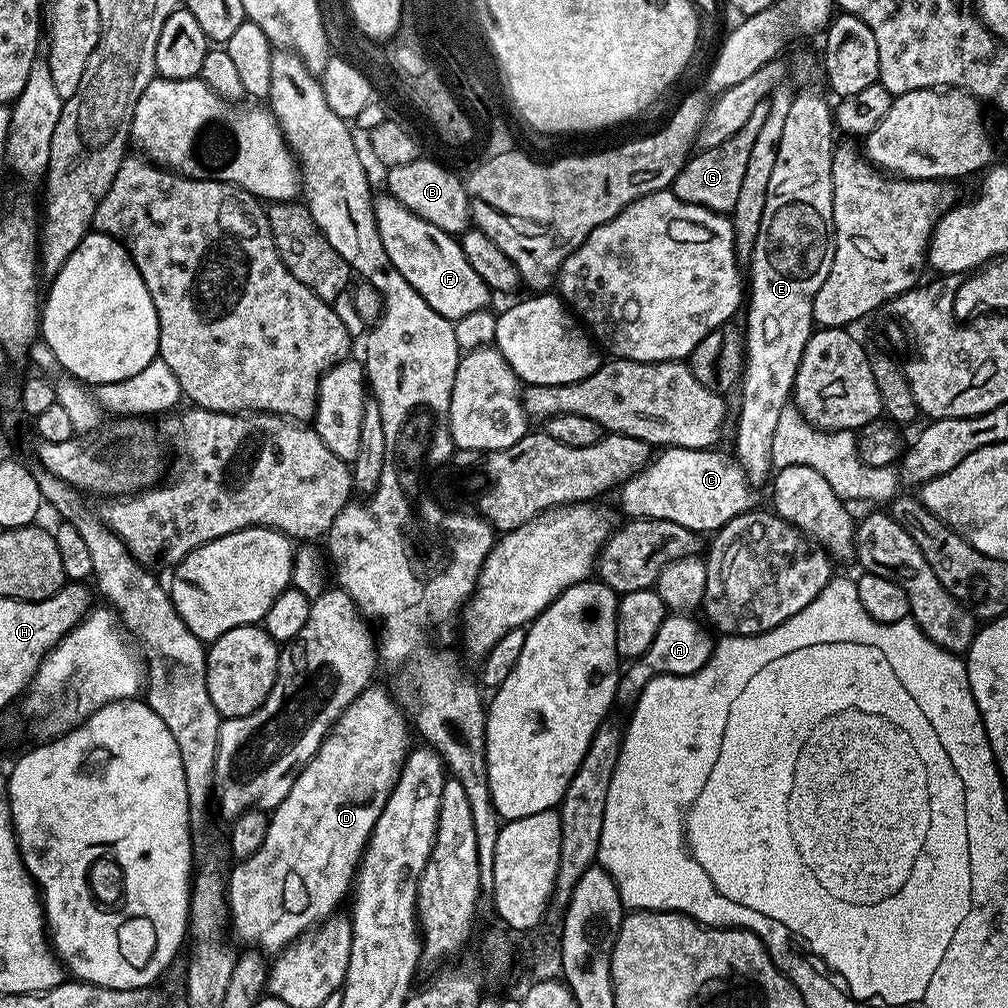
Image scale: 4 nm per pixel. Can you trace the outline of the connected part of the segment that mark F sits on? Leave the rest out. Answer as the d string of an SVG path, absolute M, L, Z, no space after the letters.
M389 194L375 197L374 218L378 238L382 238L390 262L394 262L398 274L402 274L402 278L406 278L406 282L410 282L410 286L414 286L438 314L455 322L466 314L474 314L474 310L489 307L490 289L478 274L474 274L470 262L466 262L466 254L462 254L462 246L455 235L412 213L398 198Z

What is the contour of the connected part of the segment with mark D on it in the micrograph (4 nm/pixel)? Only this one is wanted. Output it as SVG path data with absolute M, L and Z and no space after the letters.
M376 687L365 688L337 718L327 738L318 746L314 758L296 773L290 794L286 794L279 806L271 809L266 842L262 842L250 858L239 861L233 872L231 869L227 877L230 932L244 946L255 946L265 954L279 954L293 940L311 933L333 915L339 909L336 907L343 902L344 895L345 900L349 895L364 847L372 837L374 822L378 822L378 814L382 814L410 751L409 717L389 689L387 692Z

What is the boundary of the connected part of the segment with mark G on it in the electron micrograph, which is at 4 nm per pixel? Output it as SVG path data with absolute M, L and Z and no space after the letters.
M761 106L750 114L750 122L734 134L726 142L713 148L697 151L684 165L684 169L673 178L670 190L678 199L687 204L702 206L711 212L731 214L734 202L738 202L738 190L742 187L742 177L746 170L750 150L754 147L754 138L758 138L758 130L762 130L762 122L766 122L767 107Z

